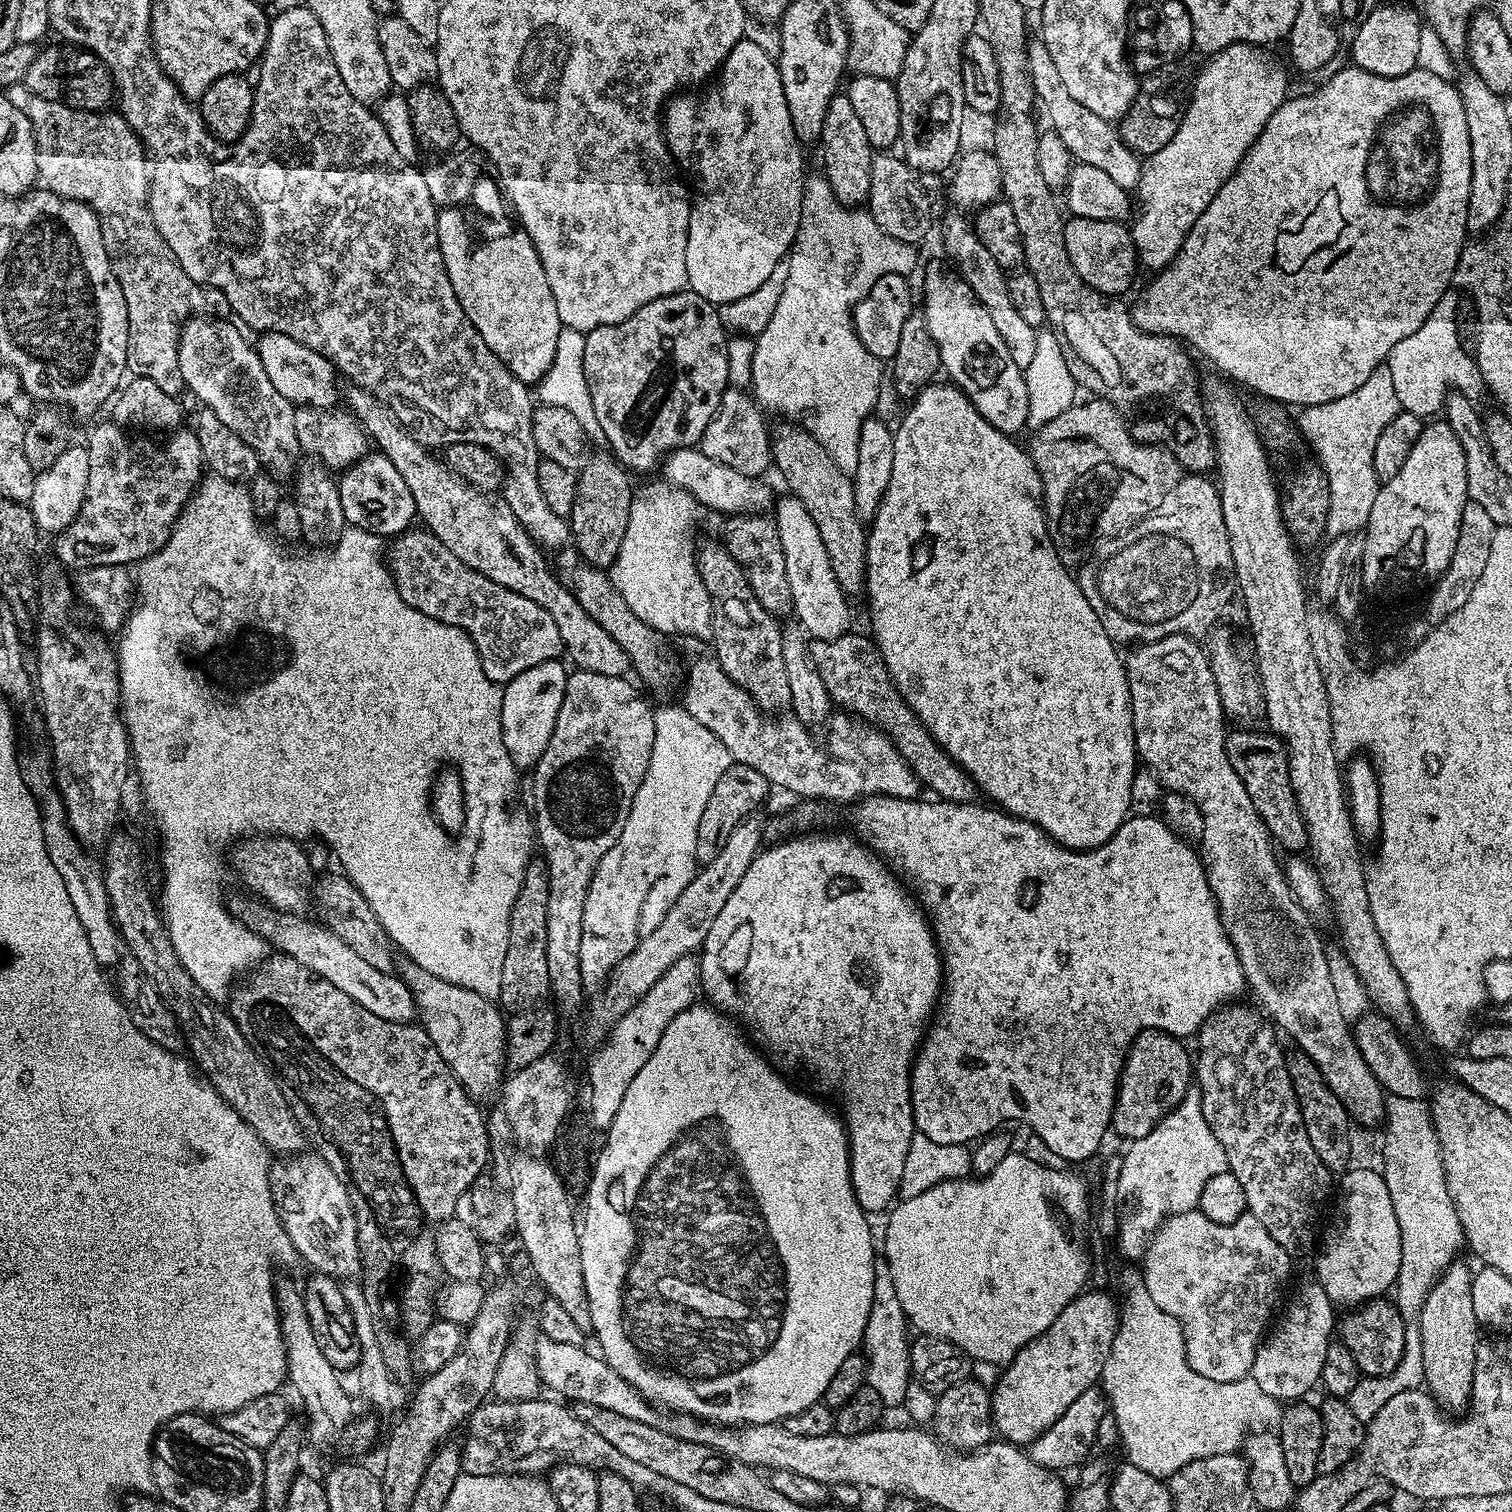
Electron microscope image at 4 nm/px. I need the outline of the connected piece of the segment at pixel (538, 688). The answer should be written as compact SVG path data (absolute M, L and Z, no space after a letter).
M559 659L547 660L530 670L522 670L502 688L502 742L510 762L518 770L531 770L542 758L542 750L550 743L550 734L554 734L554 722L558 722L558 710L562 710L562 698L566 694L566 682L569 669L560 665Z

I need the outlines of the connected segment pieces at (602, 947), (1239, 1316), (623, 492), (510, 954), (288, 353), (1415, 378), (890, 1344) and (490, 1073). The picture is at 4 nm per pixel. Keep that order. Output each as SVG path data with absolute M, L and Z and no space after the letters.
M659 708L654 712L654 746L650 754L650 766L632 799L630 814L618 842L606 850L602 862L598 862L596 873L588 887L582 910L582 946L580 947L580 973L585 982L603 982L612 973L612 967L630 954L642 933L652 932L662 922L668 908L690 886L696 877L696 842L698 822L722 774L734 761L731 754L710 734L701 728L697 720L676 708Z
M1199 1210L1180 1212L1177 1216L1170 1216L1160 1223L1156 1233L1148 1241L1148 1248L1144 1251L1142 1257L1143 1264L1144 1285L1146 1290L1150 1290L1150 1298L1154 1298L1154 1302L1158 1302L1158 1306L1162 1306L1162 1310L1166 1310L1166 1314L1170 1314L1182 1326L1186 1358L1192 1369L1198 1374L1202 1374L1202 1378L1210 1378L1214 1382L1234 1382L1235 1380L1241 1380L1243 1376L1249 1375L1256 1357L1256 1350L1269 1331L1270 1323L1268 1324L1268 1319L1271 1318L1272 1311L1276 1308L1276 1299L1279 1298L1280 1291L1283 1290L1284 1283L1287 1282L1288 1275L1292 1272L1292 1264L1294 1264L1293 1257L1289 1256L1288 1252L1270 1236L1266 1226L1262 1226L1261 1222L1258 1222L1258 1218L1249 1214L1240 1216L1232 1224L1219 1224L1211 1221Z
M611 455L592 456L585 459L576 478L574 506L570 517L570 540L581 552L583 563L594 568L611 569L616 561L626 526L630 522L630 506L634 495L633 485L628 485L628 475L619 460Z
M529 859L522 874L522 886L510 912L510 938L506 959L502 961L502 986L498 997L505 1009L530 1012L541 1007L550 996L550 974L546 970L546 902L548 901L548 867L543 859Z
M265 332L255 341L254 347L260 355L262 370L274 382L274 390L282 394L294 406L311 406L331 409L336 400L336 380L338 373L328 359L310 346L302 346L302 342L294 342L294 338L286 338L286 334Z
M1455 291L1444 292L1442 298L1438 298L1438 306L1434 306L1434 310L1430 310L1426 322L1422 322L1422 326L1418 326L1418 330L1414 330L1414 334L1402 338L1402 342L1397 342L1394 350L1390 350L1386 363L1390 370L1390 379L1394 382L1394 390L1398 393L1398 402L1405 412L1421 418L1432 418L1435 417L1432 416L1435 412L1437 415L1443 409L1444 400L1451 391L1460 392L1473 402L1479 401L1480 395L1485 395L1484 379L1478 370L1475 359L1466 350L1462 350L1462 346L1458 342L1456 307L1460 299L1461 297Z
M878 1254L874 1260L874 1289L871 1298L870 1314L864 1327L862 1352L865 1357L865 1383L871 1386L879 1396L881 1405L885 1408L903 1407L906 1396L906 1386L912 1380L910 1369L910 1328L898 1301L898 1294L891 1277L889 1260Z
M411 962L401 963L398 975L416 1000L419 1023L434 1046L438 1046L446 1066L460 1079L460 1085L477 1102L484 1102L487 1096L495 1097L506 1076L506 1020L500 1017L501 1009L482 998L482 994L446 982Z

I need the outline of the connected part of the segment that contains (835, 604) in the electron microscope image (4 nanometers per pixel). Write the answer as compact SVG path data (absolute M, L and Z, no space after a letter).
M793 496L775 501L772 512L785 554L786 578L789 579L793 615L797 616L799 627L815 640L833 640L850 631L852 612L849 597L834 574L826 546L819 537L818 526L810 517L801 500Z

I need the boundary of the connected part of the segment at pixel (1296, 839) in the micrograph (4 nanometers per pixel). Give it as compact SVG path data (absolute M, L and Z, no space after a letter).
M1252 730L1232 731L1229 731L1224 737L1226 758L1230 758L1230 766L1234 766L1238 778L1242 778L1242 782L1246 786L1246 794L1250 794L1250 802L1254 802L1254 806L1258 810L1262 822L1268 827L1268 832L1272 835L1273 841L1281 849L1284 847L1286 851L1292 852L1288 854L1303 853L1300 851L1305 851L1308 848L1308 835L1306 834L1304 819L1298 810L1298 802L1294 798L1294 790L1290 786L1290 778L1288 777L1288 754L1283 740L1275 734L1269 734L1267 731L1264 731L1265 733L1248 732Z

